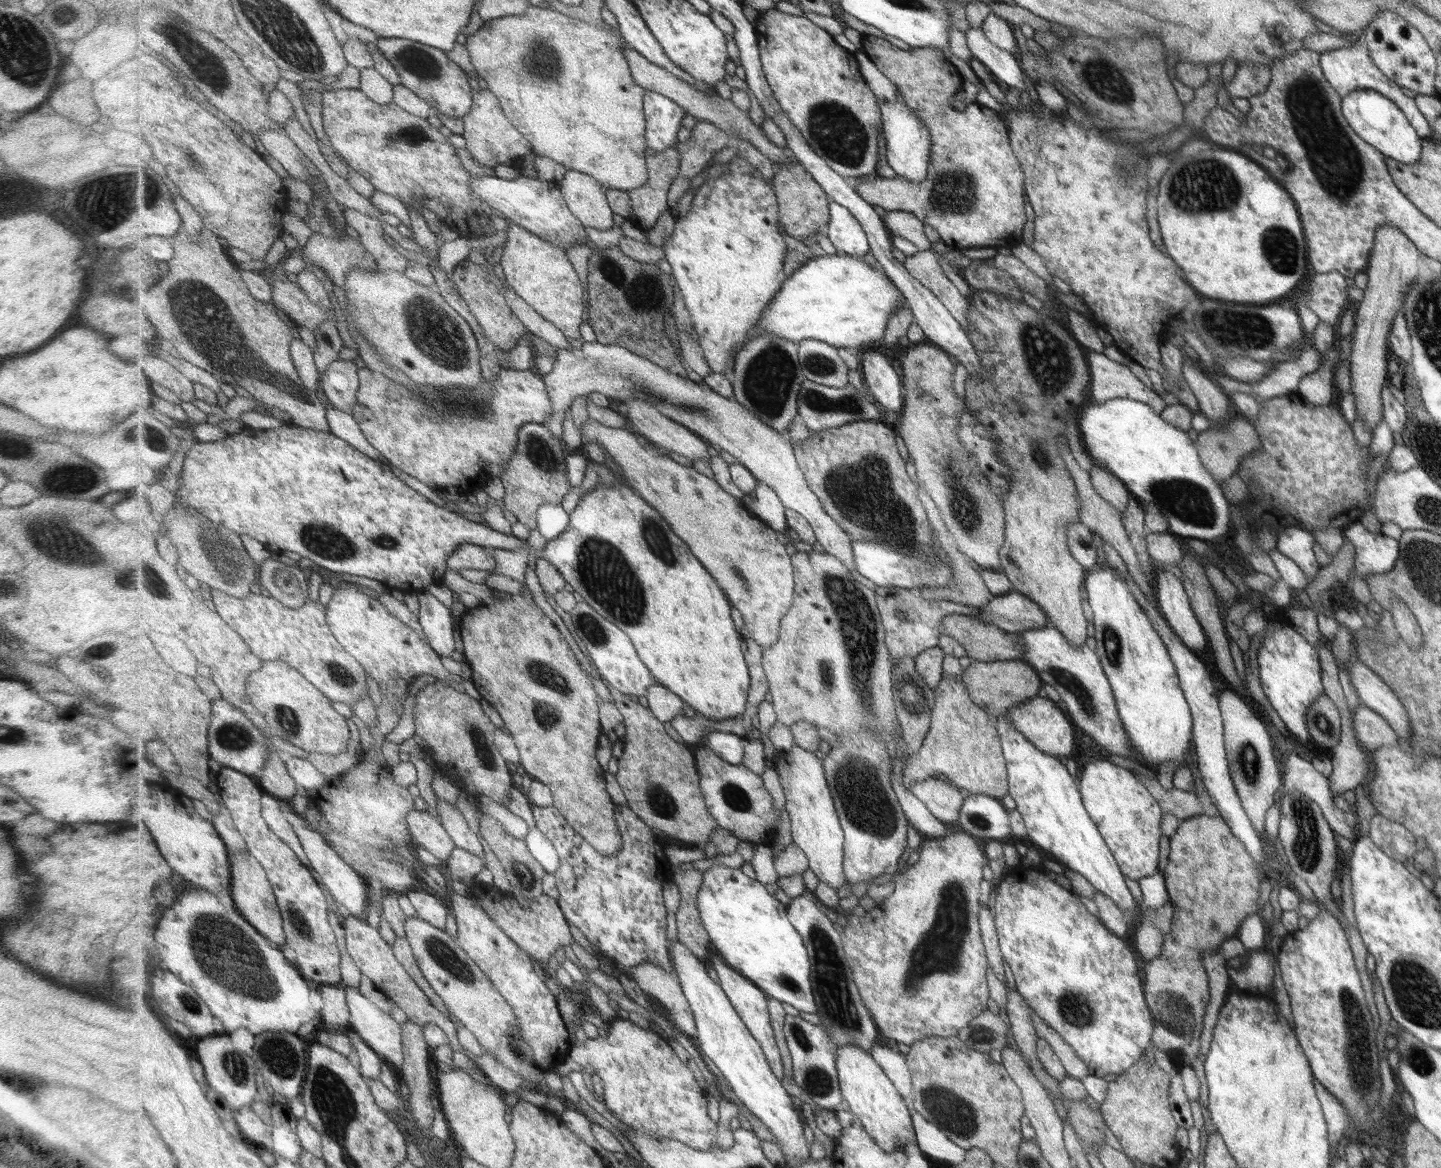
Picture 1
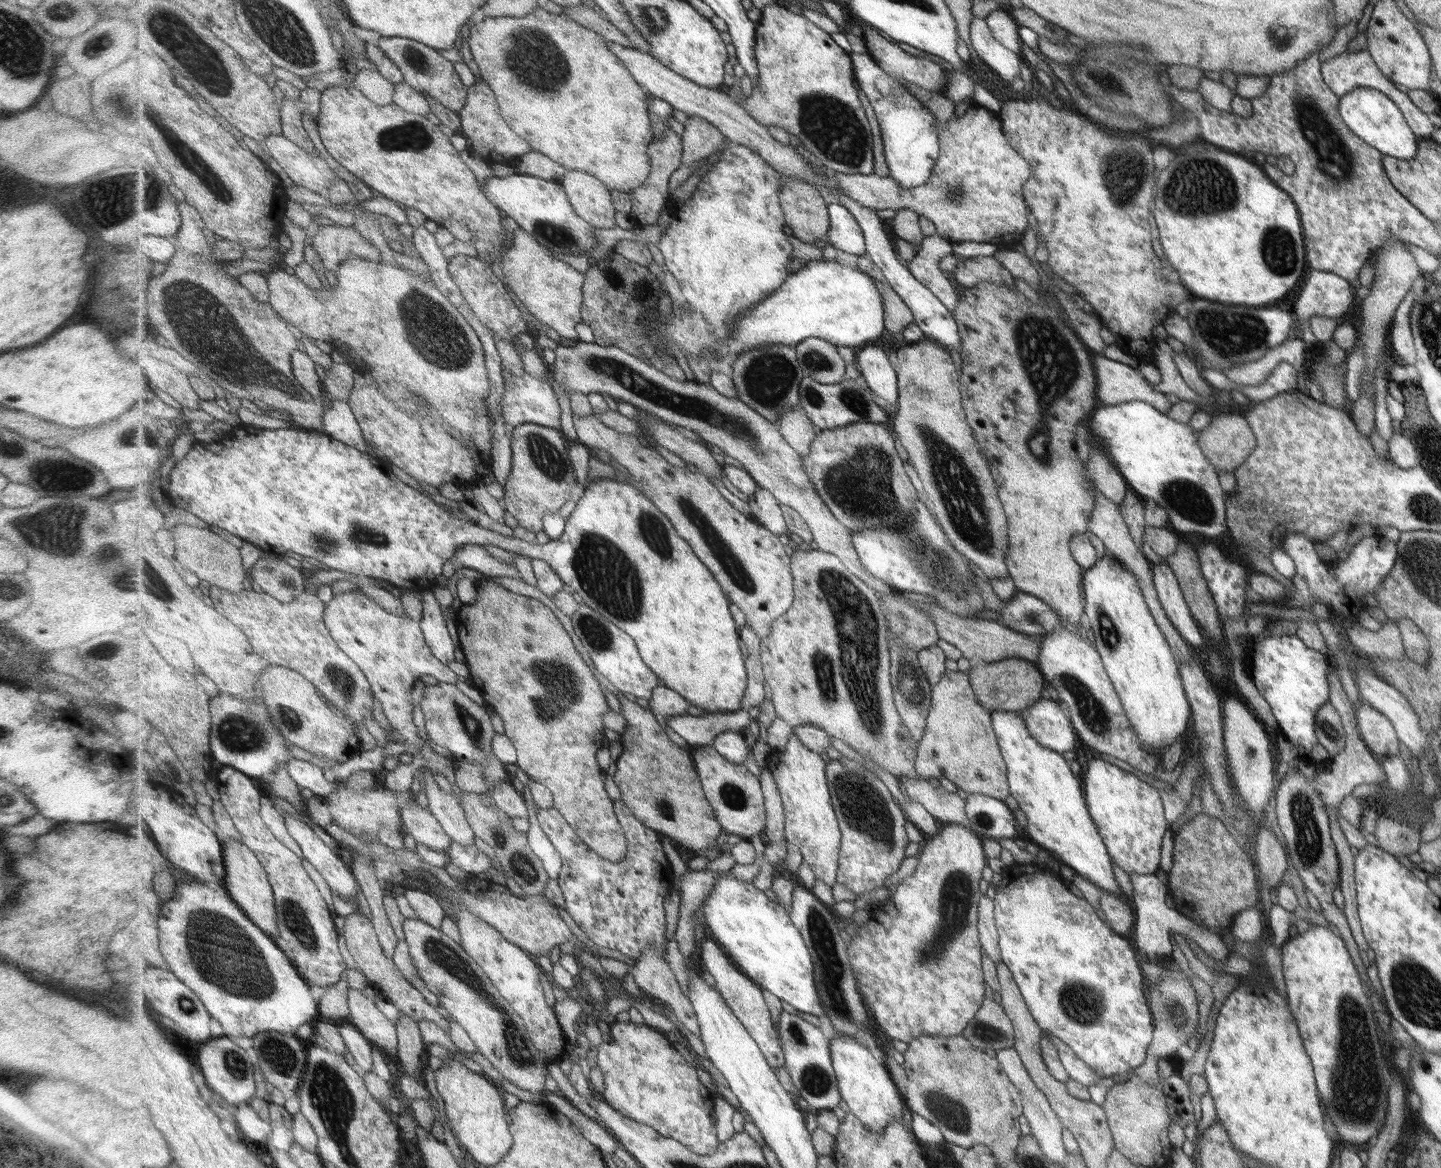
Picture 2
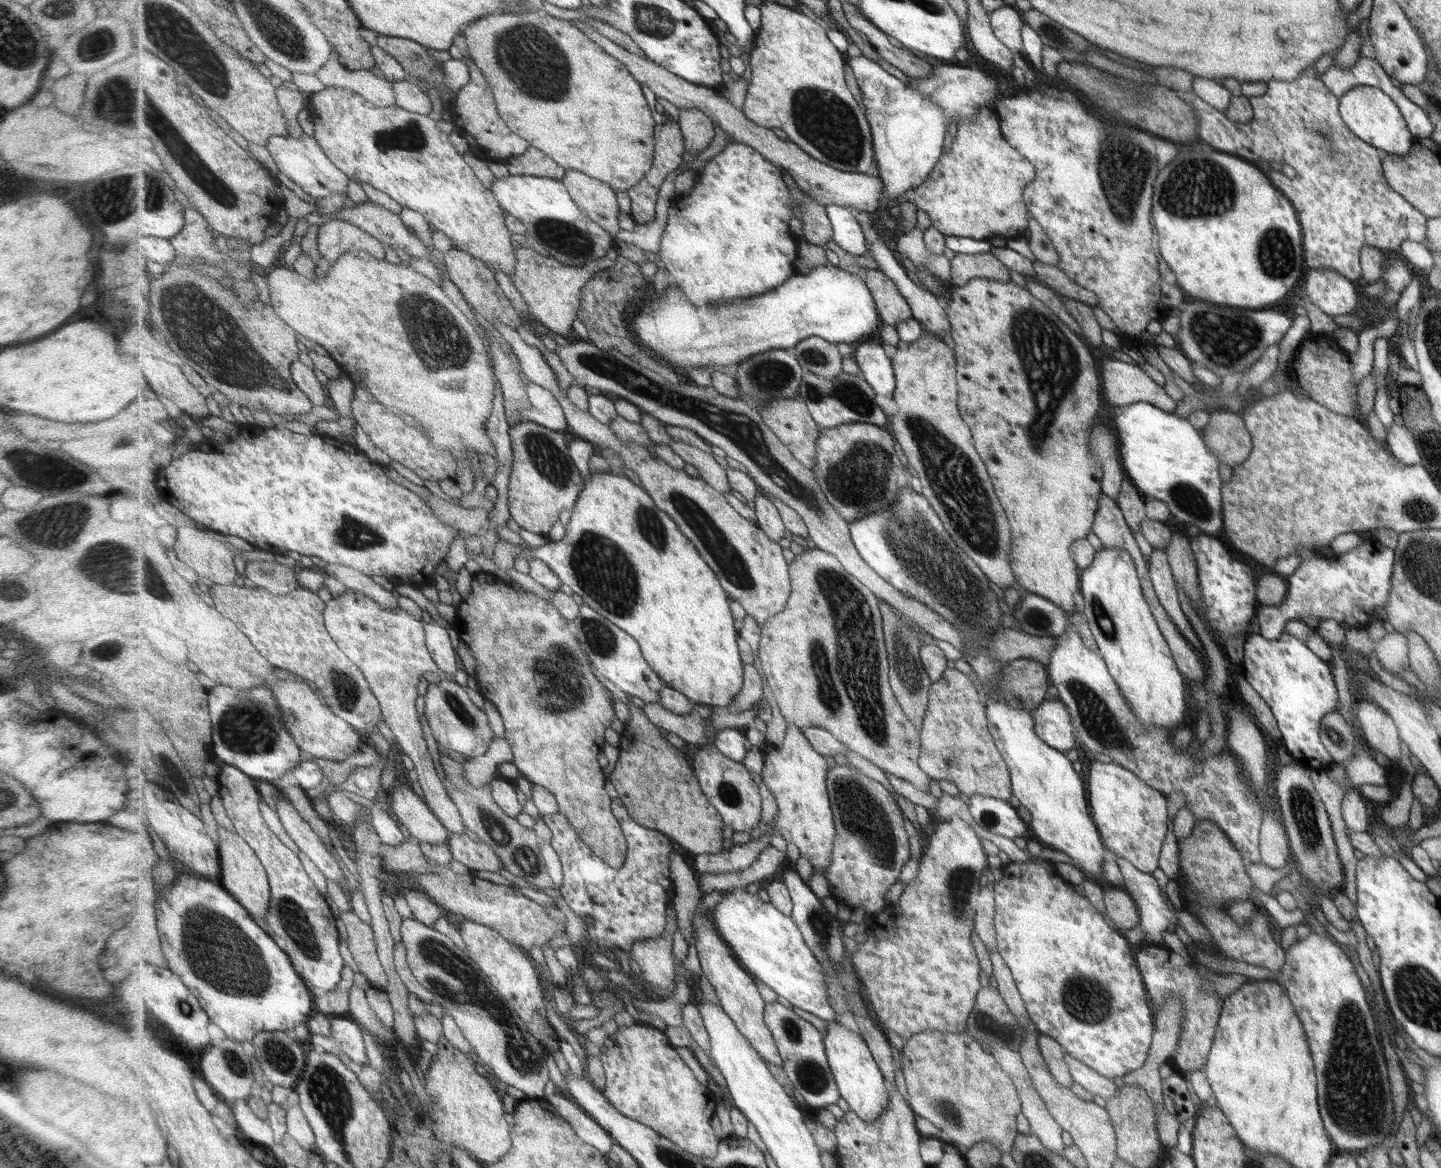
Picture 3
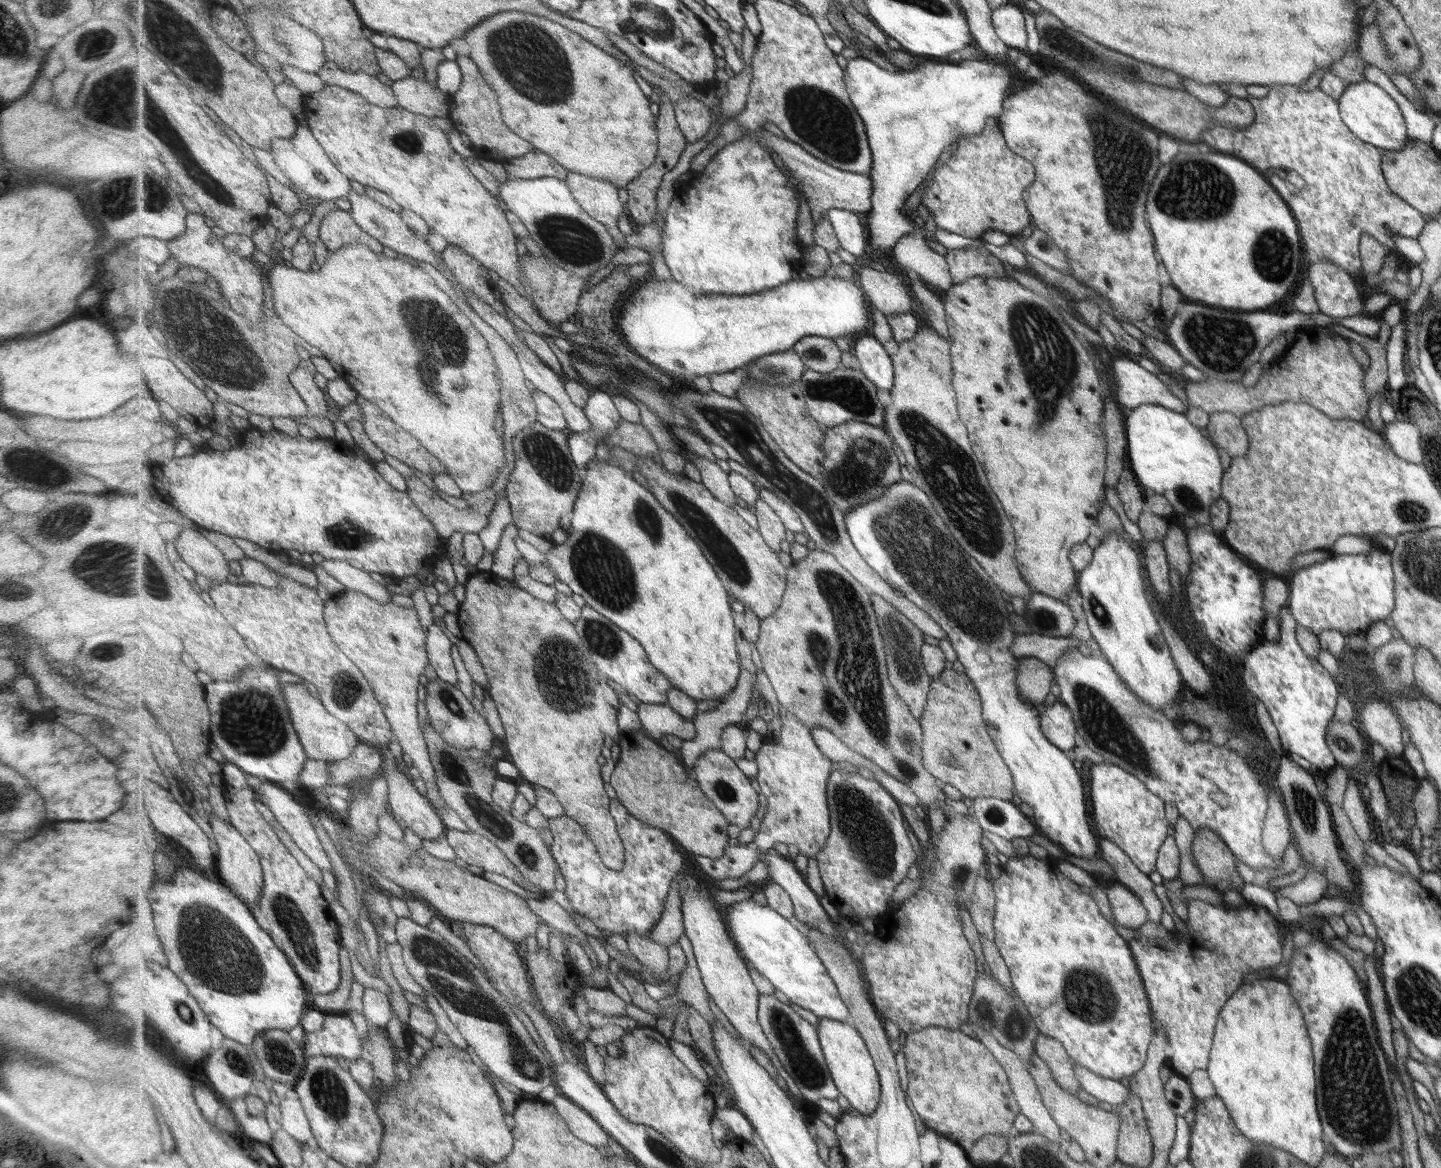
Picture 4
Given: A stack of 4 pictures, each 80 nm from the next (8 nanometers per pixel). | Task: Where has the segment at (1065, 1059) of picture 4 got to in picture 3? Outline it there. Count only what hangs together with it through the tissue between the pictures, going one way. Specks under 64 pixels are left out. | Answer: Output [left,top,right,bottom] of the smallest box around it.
[1036,1032,1074,1089]

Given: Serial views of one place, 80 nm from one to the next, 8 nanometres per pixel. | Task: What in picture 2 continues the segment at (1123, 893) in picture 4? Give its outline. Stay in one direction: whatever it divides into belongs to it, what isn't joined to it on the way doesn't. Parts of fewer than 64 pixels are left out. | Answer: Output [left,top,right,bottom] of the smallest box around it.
[1099,891,1134,936]

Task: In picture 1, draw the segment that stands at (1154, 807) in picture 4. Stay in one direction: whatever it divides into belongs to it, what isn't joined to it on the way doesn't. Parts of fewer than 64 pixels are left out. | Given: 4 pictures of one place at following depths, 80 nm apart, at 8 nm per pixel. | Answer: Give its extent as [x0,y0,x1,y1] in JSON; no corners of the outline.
[1077,760,1162,881]

